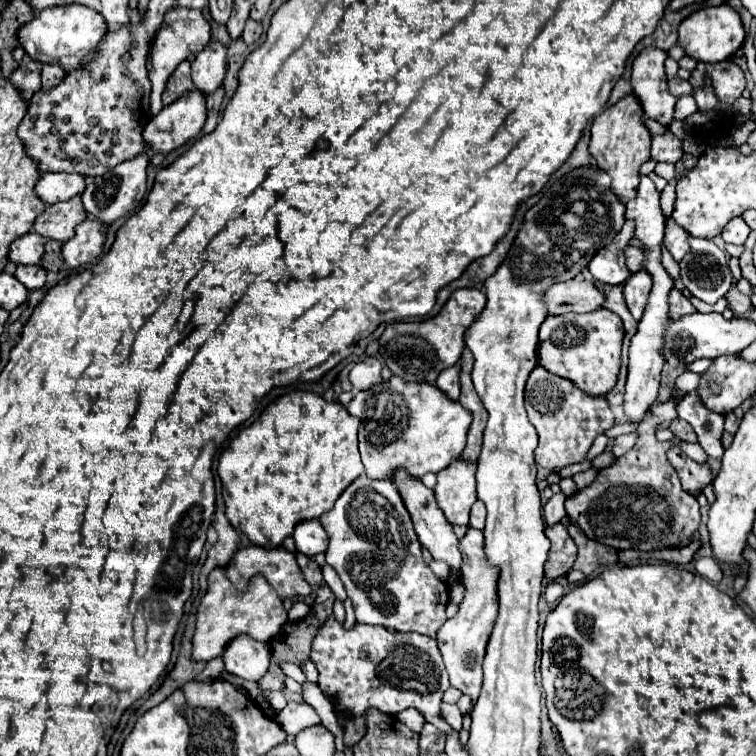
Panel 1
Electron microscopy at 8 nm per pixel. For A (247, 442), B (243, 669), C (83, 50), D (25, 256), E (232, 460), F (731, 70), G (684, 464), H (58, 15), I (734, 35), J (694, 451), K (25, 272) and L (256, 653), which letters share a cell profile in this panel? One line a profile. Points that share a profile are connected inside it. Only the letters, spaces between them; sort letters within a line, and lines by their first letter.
A E
B L
C H
D
F
G
I
J
K

